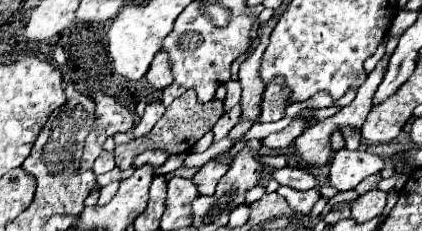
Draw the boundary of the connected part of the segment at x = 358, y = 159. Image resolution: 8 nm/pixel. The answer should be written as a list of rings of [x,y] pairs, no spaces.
[[[342,148],[332,154],[332,160],[328,166],[330,166],[328,182],[336,190],[352,190],[366,176],[380,172],[384,166],[384,160],[380,160],[370,152],[362,152],[362,150],[350,152]]]

